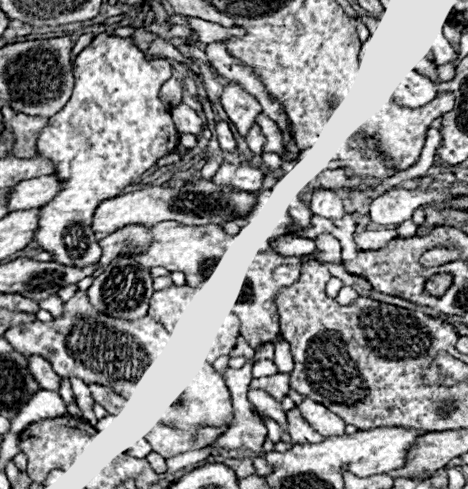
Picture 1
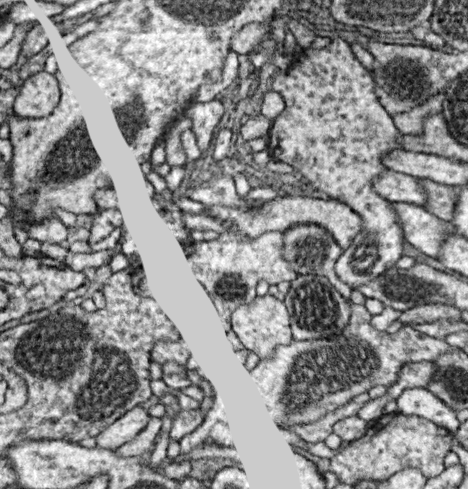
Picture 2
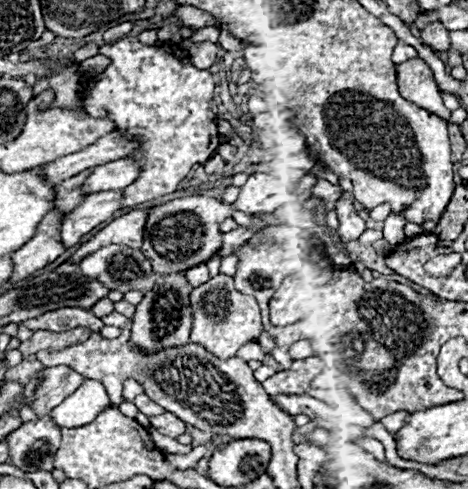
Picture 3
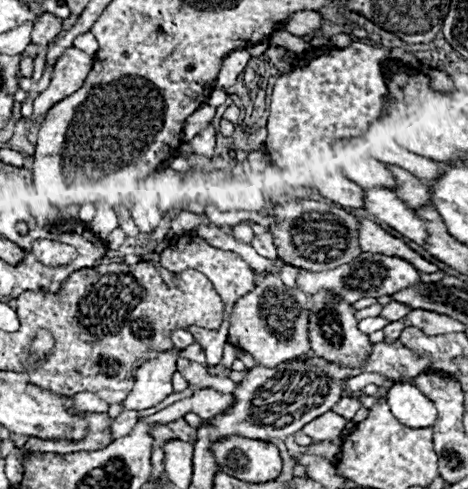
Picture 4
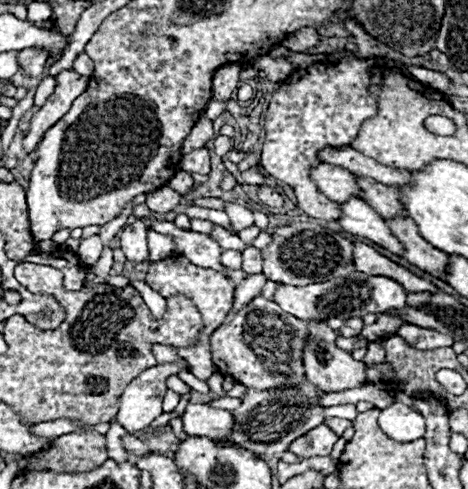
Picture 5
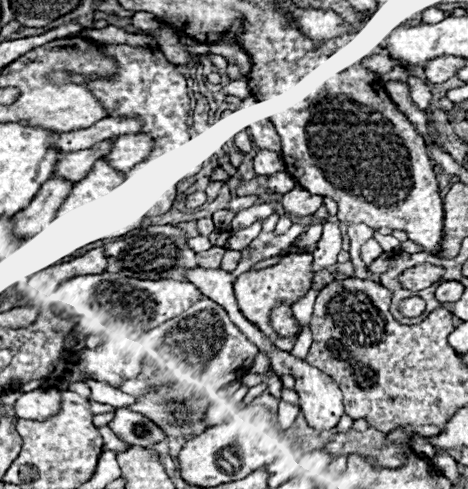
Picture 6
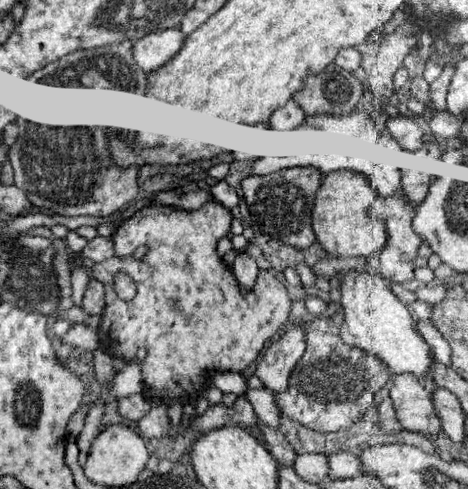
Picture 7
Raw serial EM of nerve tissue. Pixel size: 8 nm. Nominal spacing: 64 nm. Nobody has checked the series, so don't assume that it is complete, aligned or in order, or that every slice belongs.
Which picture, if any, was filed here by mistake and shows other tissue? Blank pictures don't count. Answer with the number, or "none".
7

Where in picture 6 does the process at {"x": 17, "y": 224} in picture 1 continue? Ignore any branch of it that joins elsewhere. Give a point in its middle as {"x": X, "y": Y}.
{"x": 105, "y": 183}

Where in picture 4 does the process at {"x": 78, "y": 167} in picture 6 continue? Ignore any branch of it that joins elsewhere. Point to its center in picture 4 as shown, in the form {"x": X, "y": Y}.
{"x": 412, "y": 191}

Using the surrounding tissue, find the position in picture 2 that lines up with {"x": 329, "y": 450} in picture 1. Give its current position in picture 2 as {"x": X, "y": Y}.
{"x": 117, "y": 463}

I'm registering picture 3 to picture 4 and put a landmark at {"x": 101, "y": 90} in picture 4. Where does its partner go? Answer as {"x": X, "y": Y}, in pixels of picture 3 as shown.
{"x": 386, "y": 102}

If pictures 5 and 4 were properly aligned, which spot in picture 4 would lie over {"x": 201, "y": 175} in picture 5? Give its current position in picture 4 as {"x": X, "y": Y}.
{"x": 205, "y": 158}

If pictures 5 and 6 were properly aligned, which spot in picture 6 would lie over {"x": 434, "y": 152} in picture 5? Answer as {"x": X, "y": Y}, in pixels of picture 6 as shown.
{"x": 13, "y": 120}

